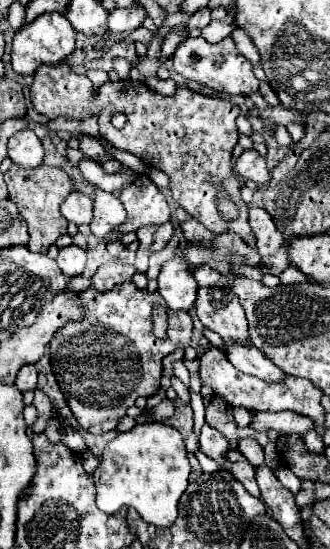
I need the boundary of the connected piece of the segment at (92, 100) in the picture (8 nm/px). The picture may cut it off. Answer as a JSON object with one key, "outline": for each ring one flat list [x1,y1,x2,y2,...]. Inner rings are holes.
{"outline":[[65,62,41,64,33,74,33,80,31,104,39,114,45,114,51,120,59,116,67,120,79,120,79,114,97,114,99,136,111,142,117,150,131,152,143,158,145,164,167,172,171,178,169,188,173,200,183,206,193,218,197,218,205,228,209,228,213,234,235,232,251,246,255,244,255,234,247,224,247,206,241,200,241,186,233,174,231,150,239,138,235,126,235,118,239,116,237,104,197,94,185,86,179,88,175,96,167,98,135,80,107,82,101,88,93,90,91,80,87,76,77,76],[117,112,123,112,127,116,127,124,121,130,111,124,111,118],[219,186,225,186,231,202,237,206,237,220,225,222,219,214]]}

